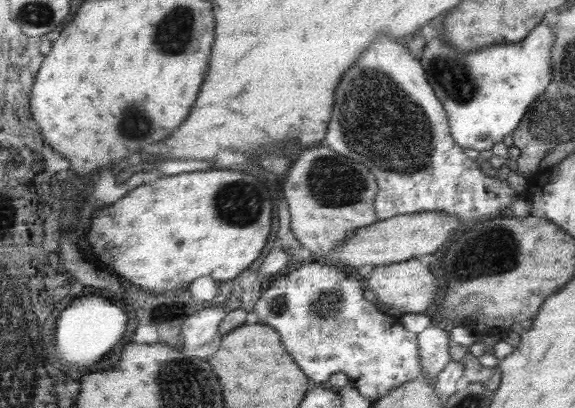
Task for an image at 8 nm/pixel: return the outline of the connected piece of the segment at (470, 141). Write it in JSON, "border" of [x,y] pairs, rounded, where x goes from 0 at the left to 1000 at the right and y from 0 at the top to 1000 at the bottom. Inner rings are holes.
{"border":[[[943,56],[913,98],[838,115],[812,130],[786,113],[770,66],[744,96],[734,142],[743,189],[783,287],[786,333],[807,363],[856,368],[908,301],[922,257],[960,208],[963,64]]]}

